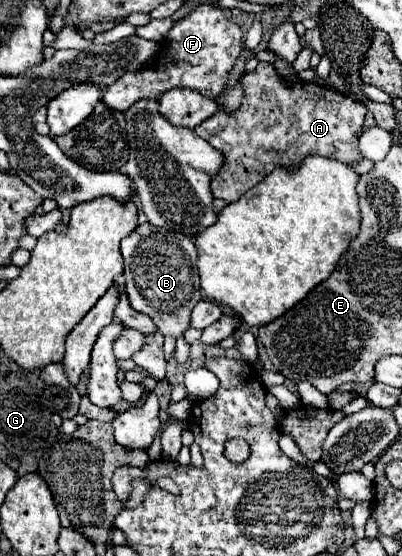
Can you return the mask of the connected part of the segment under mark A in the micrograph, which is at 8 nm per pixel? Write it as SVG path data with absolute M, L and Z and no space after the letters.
M259 62L255 72L241 76L239 84L243 88L241 106L233 112L219 108L217 114L195 128L197 136L225 156L221 170L211 180L215 198L235 202L273 168L295 166L309 154L319 154L345 164L361 160L357 138L361 134L363 118L369 112L365 104L355 102L337 90L329 90L327 94L325 88L309 82L295 82L289 86L271 62Z

